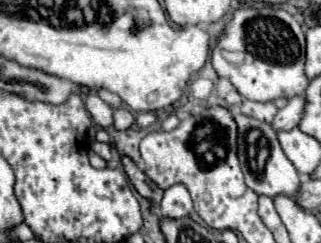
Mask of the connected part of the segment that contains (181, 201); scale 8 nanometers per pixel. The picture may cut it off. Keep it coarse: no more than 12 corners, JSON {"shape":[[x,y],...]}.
{"shape":[[184,184],[164,192],[158,214],[182,218],[192,212]]}

